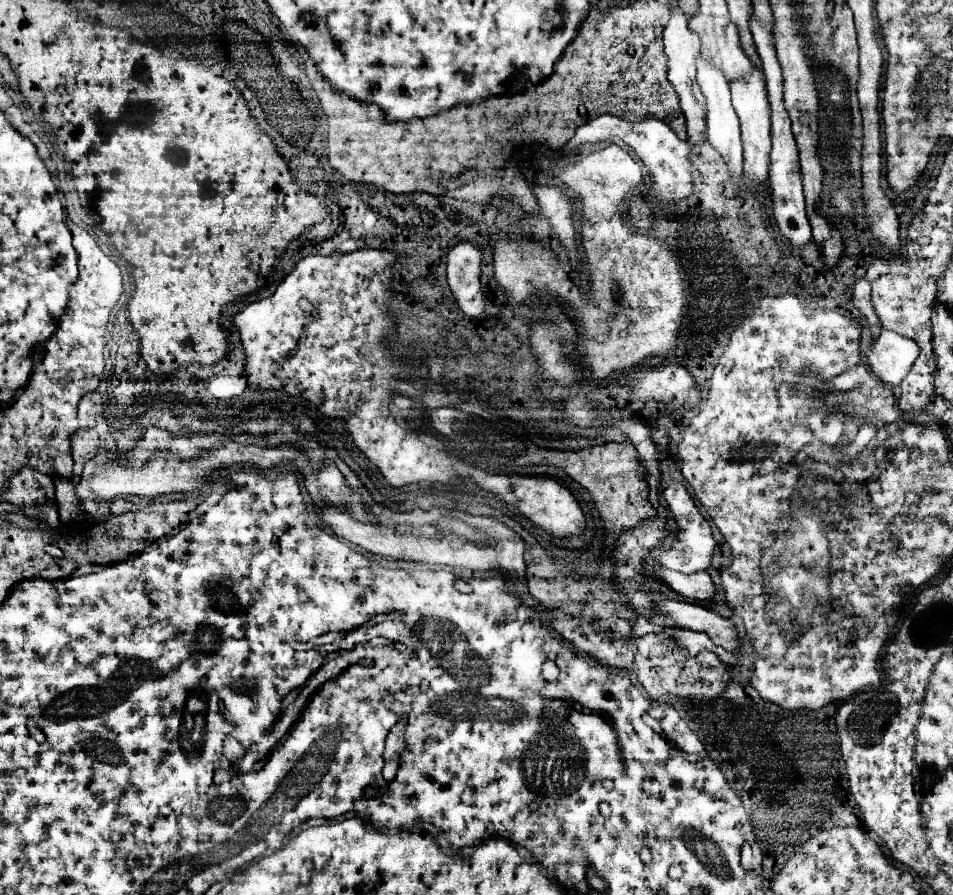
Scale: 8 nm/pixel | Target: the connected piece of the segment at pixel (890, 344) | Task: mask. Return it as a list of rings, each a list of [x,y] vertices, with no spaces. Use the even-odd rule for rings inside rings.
[[[887,329],[873,339],[867,351],[867,361],[873,373],[891,385],[899,385],[905,379],[917,357],[919,345],[913,339],[901,337],[899,333]]]

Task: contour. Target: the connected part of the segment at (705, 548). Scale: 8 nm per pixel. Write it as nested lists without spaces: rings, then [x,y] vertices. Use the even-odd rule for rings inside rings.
[[[671,483],[665,489],[665,497],[667,497],[667,503],[671,507],[673,505],[683,505],[683,517],[681,517],[683,521],[681,521],[681,527],[679,527],[677,537],[673,539],[673,545],[667,551],[661,551],[661,555],[657,559],[659,565],[663,565],[667,569],[673,569],[673,571],[681,571],[681,573],[705,571],[709,567],[709,563],[711,563],[711,553],[713,553],[713,547],[715,547],[709,521],[699,513],[699,509],[695,507],[691,495],[687,493],[687,489],[681,483]]]

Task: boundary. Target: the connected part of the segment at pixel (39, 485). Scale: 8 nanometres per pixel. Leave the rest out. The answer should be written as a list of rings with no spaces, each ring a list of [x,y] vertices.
[[[29,467],[17,471],[17,475],[9,479],[9,487],[5,489],[5,501],[15,505],[23,505],[23,503],[33,505],[53,499],[55,499],[55,491],[51,477]]]

